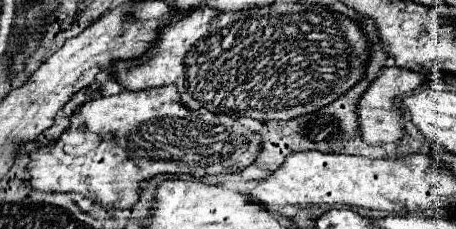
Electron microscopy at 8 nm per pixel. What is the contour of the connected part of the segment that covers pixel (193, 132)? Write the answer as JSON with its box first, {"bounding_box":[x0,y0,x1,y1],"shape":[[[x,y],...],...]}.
{"bounding_box":[30,85,262,209],"shape":[[[172,85],[146,91],[122,91],[114,97],[98,97],[84,103],[74,115],[70,127],[58,141],[42,147],[30,157],[30,185],[40,191],[76,191],[96,199],[102,207],[130,209],[140,199],[140,183],[150,181],[156,175],[218,175],[238,173],[254,163],[260,151],[262,137],[256,131],[246,129],[238,119],[224,113],[210,113],[208,109],[192,111],[182,105],[178,91]]]}

